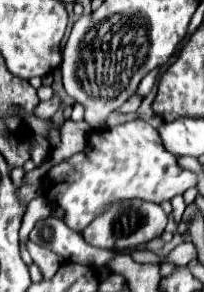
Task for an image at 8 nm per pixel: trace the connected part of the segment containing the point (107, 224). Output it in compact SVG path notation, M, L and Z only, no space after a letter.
M130 200L130 202L122 202L122 204L110 206L90 226L86 226L82 236L92 246L124 252L124 250L140 248L146 242L150 242L152 238L160 236L164 232L166 224L168 224L168 216L160 208L160 204L152 204L152 202L144 202L144 200Z

